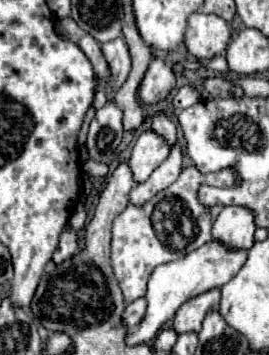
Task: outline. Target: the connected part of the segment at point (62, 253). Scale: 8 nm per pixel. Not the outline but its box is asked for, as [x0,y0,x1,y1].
[52,223,78,263]

